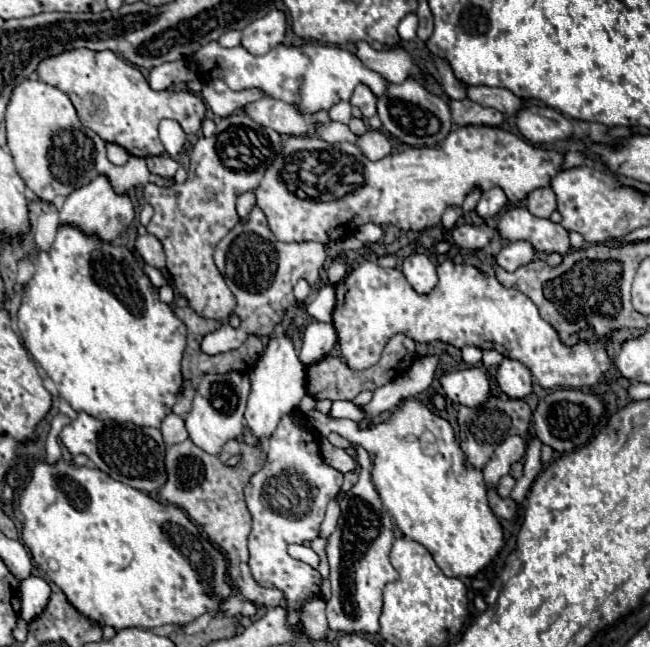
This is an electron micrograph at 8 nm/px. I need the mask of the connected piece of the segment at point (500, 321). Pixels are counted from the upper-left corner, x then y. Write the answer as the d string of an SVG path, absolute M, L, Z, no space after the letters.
M452 260L440 262L440 264L436 266L436 272L438 272L438 284L436 284L426 296L414 292L414 288L406 282L404 274L402 274L398 268L380 268L380 266L374 264L374 262L362 262L362 264L358 264L356 268L352 268L352 270L348 272L348 276L346 276L342 282L338 282L338 284L334 286L334 290L336 290L336 306L334 306L334 312L332 312L332 326L334 326L336 336L338 336L338 346L340 346L342 358L346 360L346 364L348 364L352 370L366 370L366 368L374 366L374 364L380 360L380 354L382 354L382 348L386 346L386 342L388 342L394 334L398 334L398 332L404 332L404 334L410 336L414 342L434 342L434 340L440 340L440 342L452 344L452 346L456 346L456 348L464 348L466 344L468 344L468 346L478 346L478 348L482 348L482 350L492 350L492 348L494 348L494 350L500 352L502 356L514 358L514 360L522 362L524 366L528 366L530 372L532 372L532 376L538 378L538 382L540 382L542 388L554 388L554 386L568 386L568 388L592 386L592 384L596 384L598 378L608 370L608 354L606 354L608 338L606 338L604 342L598 342L598 344L584 344L584 342L580 342L580 344L568 348L568 346L564 346L564 344L558 340L556 330L554 330L546 320L542 320L542 316L538 314L538 308L534 306L534 302L528 300L522 292L518 292L518 290L514 290L514 288L504 288L494 276L484 274L482 270L478 270L478 268L474 268L474 266L460 266L460 264L454 264Z

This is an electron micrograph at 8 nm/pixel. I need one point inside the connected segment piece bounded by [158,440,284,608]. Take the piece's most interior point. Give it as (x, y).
(203, 485)

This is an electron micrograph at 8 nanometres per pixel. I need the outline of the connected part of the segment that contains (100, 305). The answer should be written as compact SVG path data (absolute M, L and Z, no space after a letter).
M62 224L62 226L58 226L58 232L56 232L56 238L52 242L50 252L38 250L36 254L30 256L30 260L34 264L34 276L24 284L24 290L22 290L22 302L20 302L20 308L18 308L18 314L16 314L18 330L20 330L20 336L24 340L26 350L44 368L44 372L54 380L60 396L76 412L86 412L86 414L90 414L90 416L94 416L98 420L132 422L136 426L160 428L164 416L172 412L172 406L176 404L176 392L182 386L180 362L182 362L182 354L184 354L184 346L186 346L186 326L174 316L174 312L172 312L172 308L168 304L160 302L158 288L148 280L144 270L138 264L134 264L132 252L122 248L122 246L118 246L118 244L104 242L96 234L86 234L74 224Z

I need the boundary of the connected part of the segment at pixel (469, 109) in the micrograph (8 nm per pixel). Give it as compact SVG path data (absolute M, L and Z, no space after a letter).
M468 98L450 100L450 114L458 126L468 126L468 124L472 124L472 126L480 126L480 124L500 126L504 120L502 112L498 112L496 108L484 108Z

